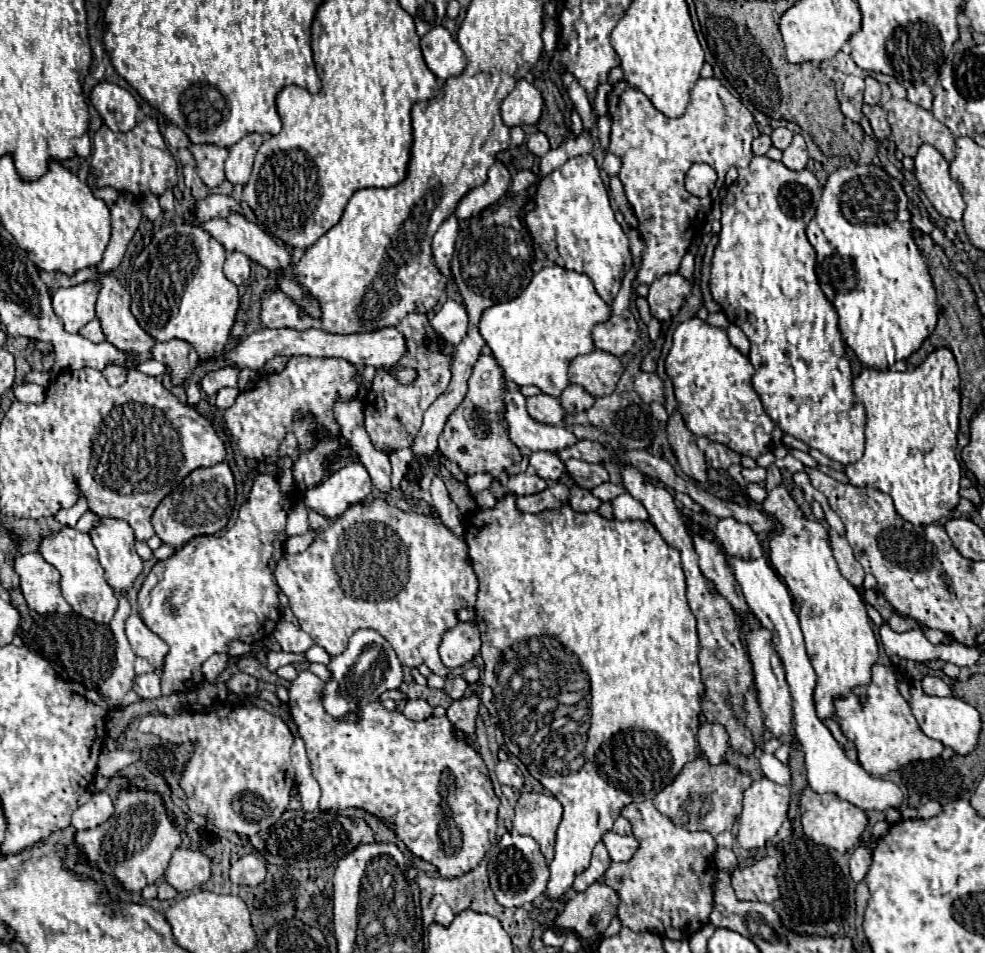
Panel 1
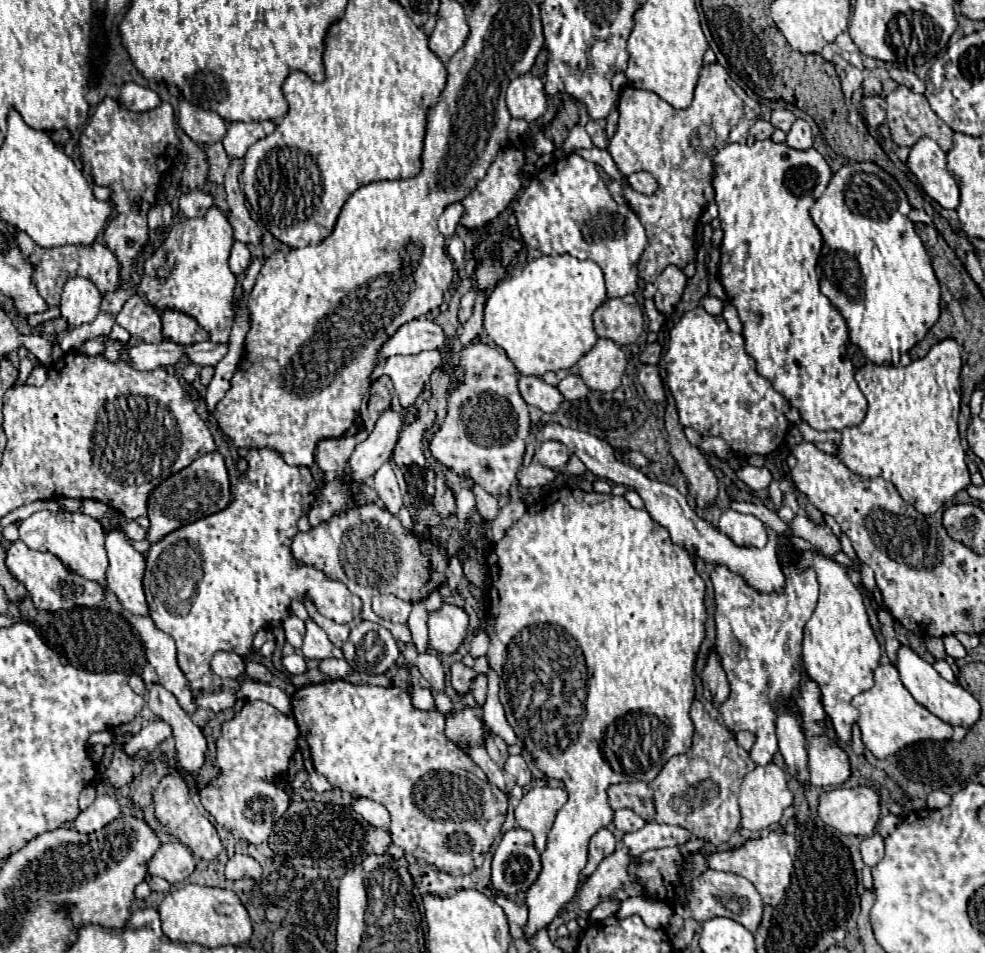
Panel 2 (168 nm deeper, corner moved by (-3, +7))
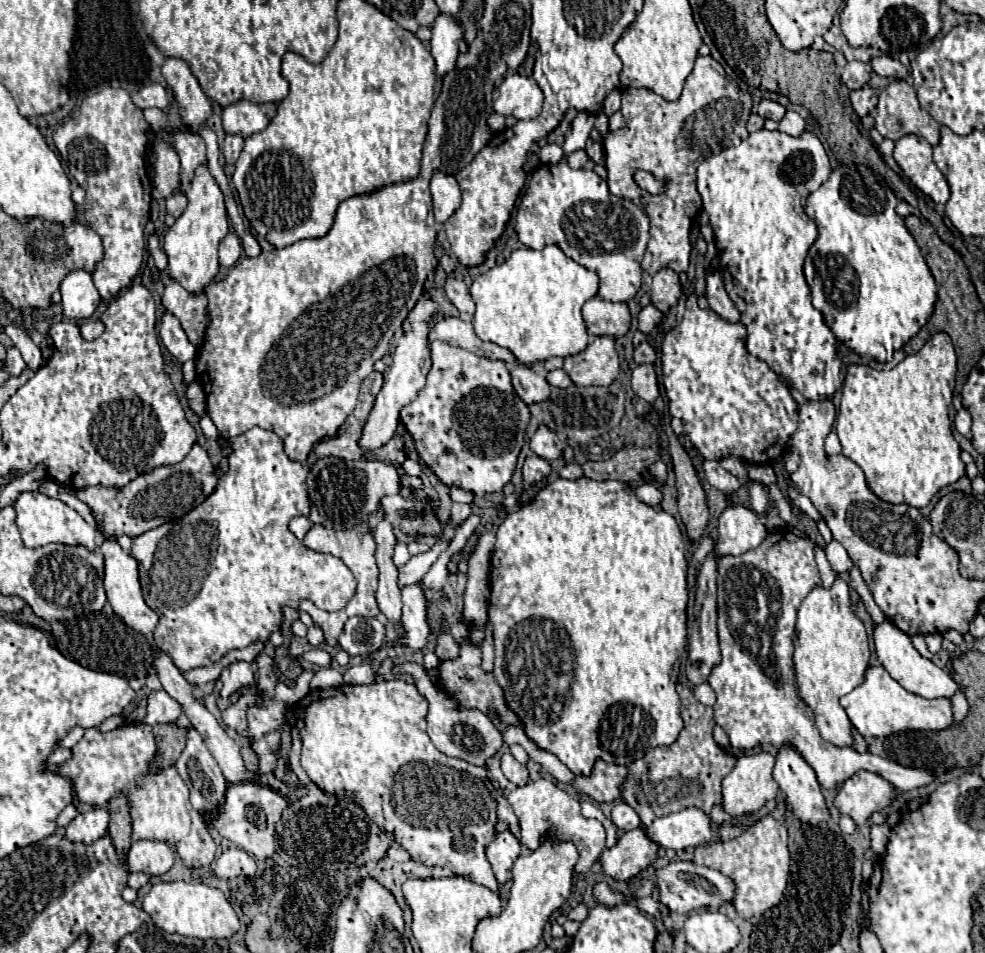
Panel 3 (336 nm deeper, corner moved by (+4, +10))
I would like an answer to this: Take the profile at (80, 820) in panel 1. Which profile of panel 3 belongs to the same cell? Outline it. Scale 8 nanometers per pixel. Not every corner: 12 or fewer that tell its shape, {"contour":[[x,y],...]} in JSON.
{"contour":[[108,809],[78,813],[66,827],[70,841],[96,841],[108,833]]}

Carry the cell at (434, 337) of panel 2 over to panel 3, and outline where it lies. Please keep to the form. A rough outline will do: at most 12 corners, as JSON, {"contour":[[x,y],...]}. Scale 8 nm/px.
{"contour":[[444,317],[428,339],[468,349],[488,359],[514,361],[508,349],[482,341],[472,323]]}

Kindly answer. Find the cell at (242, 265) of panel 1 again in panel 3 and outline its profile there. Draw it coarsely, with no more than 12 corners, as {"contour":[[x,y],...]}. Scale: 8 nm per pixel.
{"contour":[[236,233],[220,243],[220,265],[232,267],[242,253]]}

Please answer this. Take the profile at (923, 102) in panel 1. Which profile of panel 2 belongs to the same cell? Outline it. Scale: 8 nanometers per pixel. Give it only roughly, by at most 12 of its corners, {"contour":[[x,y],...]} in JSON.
{"contour":[[891,68],[889,74],[897,84],[913,92],[925,92],[923,80],[909,70]]}

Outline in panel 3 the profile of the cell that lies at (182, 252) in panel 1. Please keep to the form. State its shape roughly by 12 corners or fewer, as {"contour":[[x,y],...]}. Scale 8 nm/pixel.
{"contour":[[206,163],[186,211],[164,235],[166,269],[202,293],[220,269],[228,235],[224,197]]}

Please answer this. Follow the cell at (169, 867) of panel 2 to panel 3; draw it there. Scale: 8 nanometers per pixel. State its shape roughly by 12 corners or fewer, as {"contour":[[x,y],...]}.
{"contour":[[136,841],[128,869],[164,875],[176,851],[164,841]]}

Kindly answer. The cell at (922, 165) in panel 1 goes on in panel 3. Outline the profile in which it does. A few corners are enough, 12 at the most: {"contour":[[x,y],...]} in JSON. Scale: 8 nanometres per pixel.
{"contour":[[920,135],[896,141],[902,173],[934,203],[950,187],[932,161],[932,145]]}

